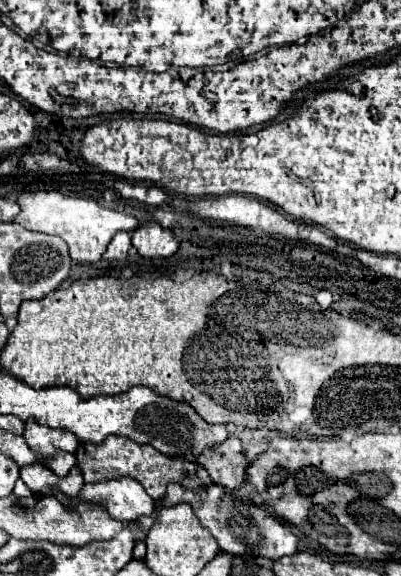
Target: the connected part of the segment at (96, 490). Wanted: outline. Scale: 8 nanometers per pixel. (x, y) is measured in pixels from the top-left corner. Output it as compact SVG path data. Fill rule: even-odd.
M133 478L85 484L77 498L107 504L109 514L121 522L137 520L139 516L151 516L155 510L155 502Z

